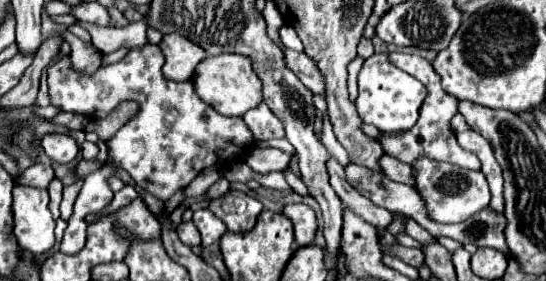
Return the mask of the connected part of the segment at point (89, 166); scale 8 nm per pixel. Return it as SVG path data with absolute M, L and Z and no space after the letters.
M99 139L99 155L97 155L97 161L81 161L81 163L77 163L77 167L75 167L75 173L77 173L77 177L83 181L87 175L91 175L91 173L95 173L95 171L99 171L103 165L105 165L105 161L107 161L107 147L105 147L104 141Z

